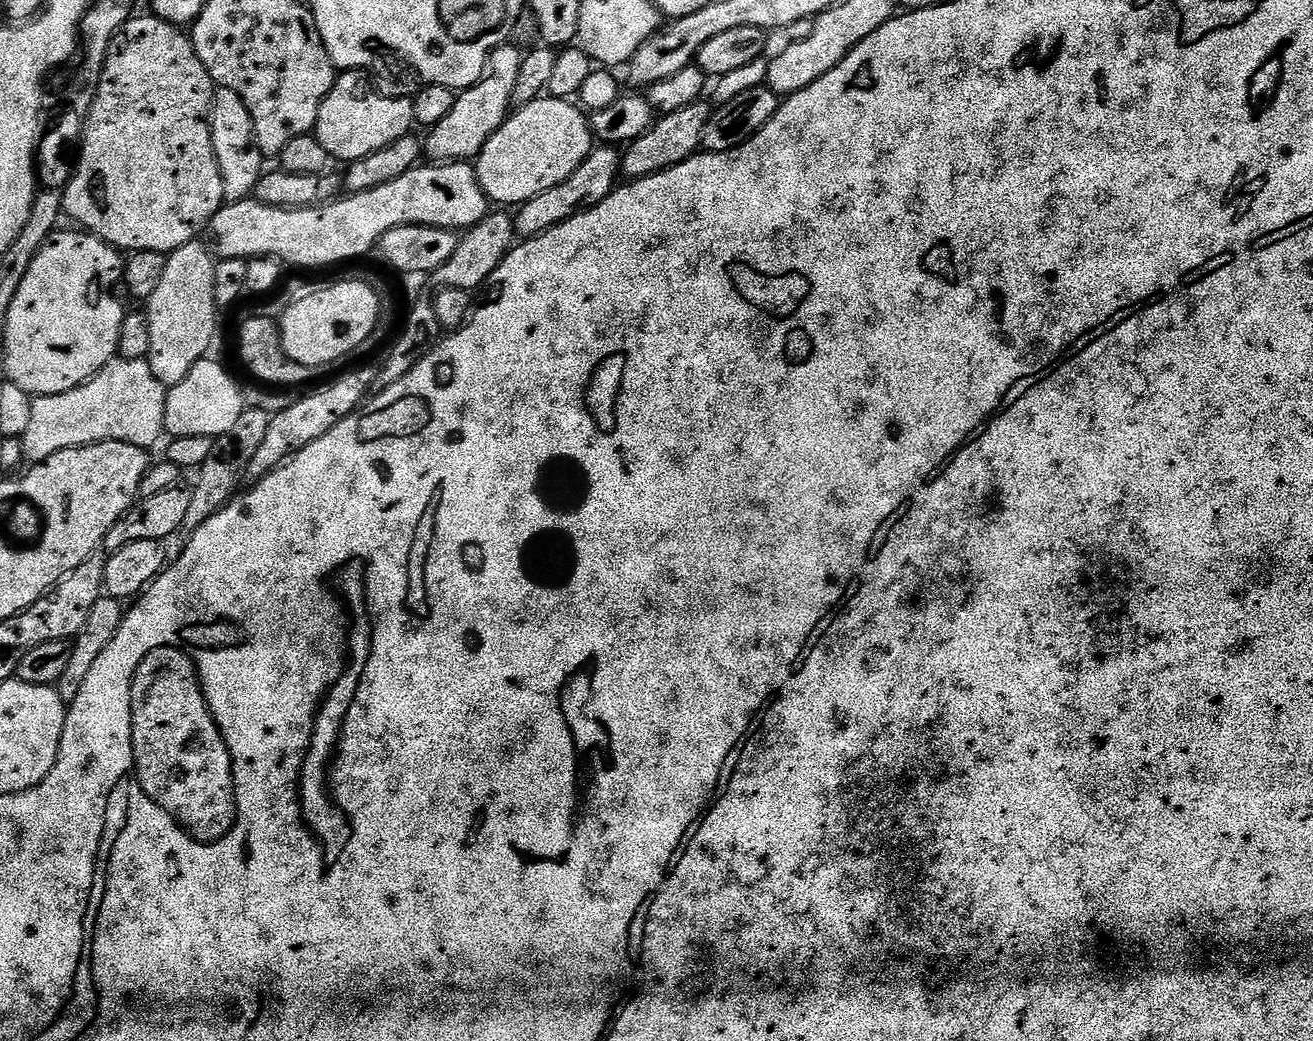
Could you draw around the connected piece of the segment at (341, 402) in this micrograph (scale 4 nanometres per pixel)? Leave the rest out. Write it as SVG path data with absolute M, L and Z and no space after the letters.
M360 368L350 373L344 372L337 380L308 392L297 398L293 404L285 406L281 412L273 411L263 441L259 443L254 458L250 459L246 476L249 481L255 482L264 476L269 476L275 468L280 467L294 452L301 452L310 442L318 442L322 434L334 430L338 422L355 412L369 395L369 388L373 387L377 378L377 371L372 368Z

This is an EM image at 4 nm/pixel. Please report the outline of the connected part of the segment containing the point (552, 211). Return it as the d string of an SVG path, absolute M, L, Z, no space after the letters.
M612 146L593 147L592 152L582 162L582 166L578 166L578 170L574 170L574 174L566 178L566 182L530 198L515 209L514 225L517 237L541 236L546 230L566 222L571 216L598 206L598 202L605 200L616 189L621 176L621 153Z

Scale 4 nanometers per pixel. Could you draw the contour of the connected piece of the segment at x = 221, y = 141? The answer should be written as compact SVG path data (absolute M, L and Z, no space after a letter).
M217 87L212 94L210 123L212 125L212 145L218 162L218 170L222 174L222 190L225 201L235 202L249 199L255 193L258 182L266 171L266 165L264 165L266 164L266 157L260 152L260 147L256 141L254 122L250 118L250 110L246 110L246 102L242 102L242 98L238 94L234 94L234 90Z

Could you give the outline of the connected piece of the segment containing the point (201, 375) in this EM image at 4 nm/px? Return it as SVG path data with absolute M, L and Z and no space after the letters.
M213 358L199 360L182 378L182 382L167 389L166 414L164 426L169 437L211 436L213 438L226 434L246 409L244 396L236 385L236 380Z

